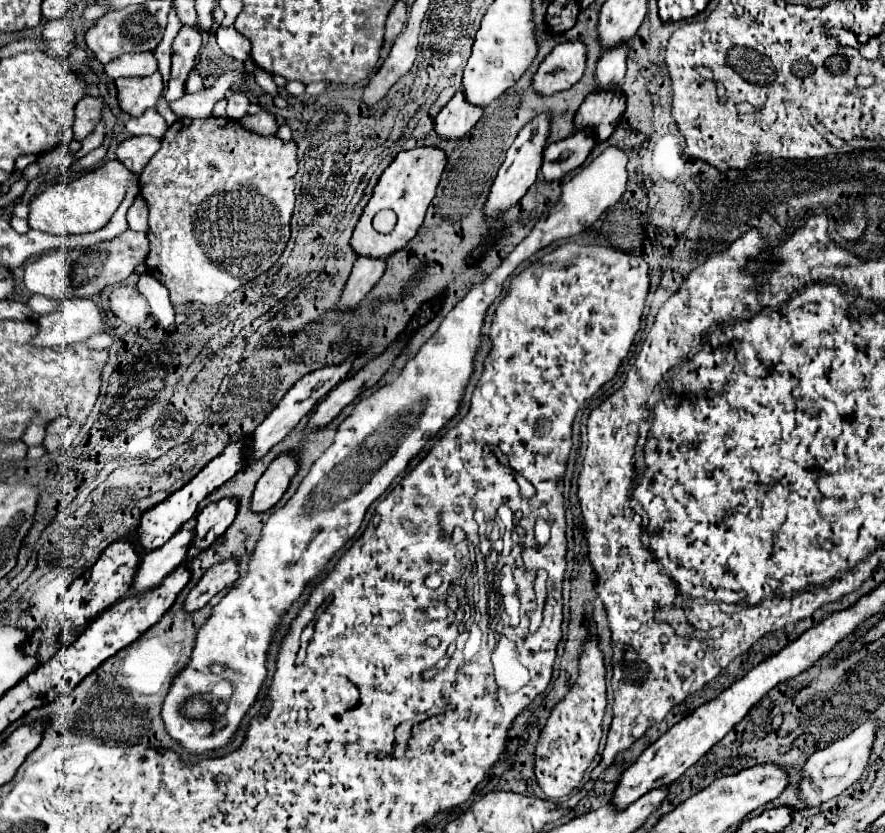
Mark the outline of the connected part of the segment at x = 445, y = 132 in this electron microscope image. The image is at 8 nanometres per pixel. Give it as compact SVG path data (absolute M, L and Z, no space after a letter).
M457 92L437 114L435 130L441 136L449 136L449 140L453 140L457 136L467 134L477 124L481 114L483 114L483 108L469 104L465 94Z

